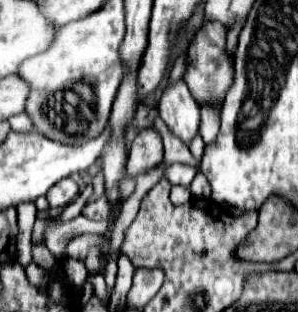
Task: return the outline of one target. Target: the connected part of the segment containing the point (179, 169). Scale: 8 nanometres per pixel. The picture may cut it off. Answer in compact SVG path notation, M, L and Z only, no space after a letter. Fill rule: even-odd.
M173 163L165 169L165 177L173 183L173 185L183 185L189 187L189 183L193 181L197 169L191 165L183 165L183 163Z

